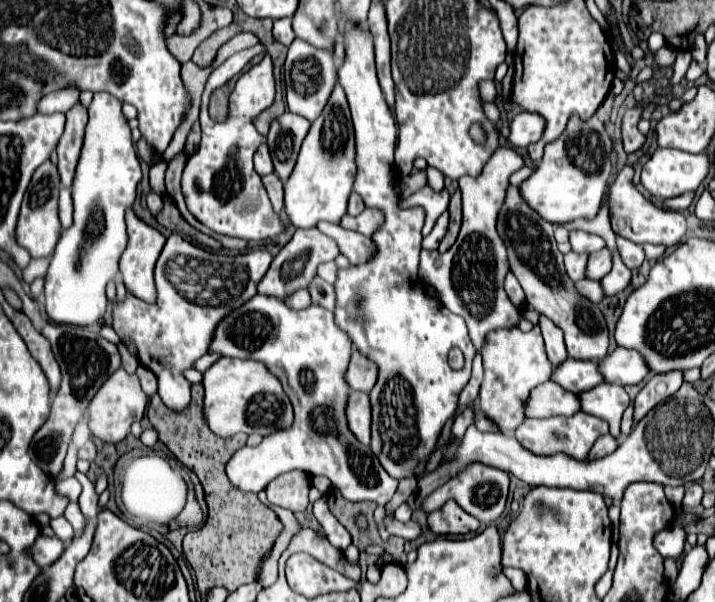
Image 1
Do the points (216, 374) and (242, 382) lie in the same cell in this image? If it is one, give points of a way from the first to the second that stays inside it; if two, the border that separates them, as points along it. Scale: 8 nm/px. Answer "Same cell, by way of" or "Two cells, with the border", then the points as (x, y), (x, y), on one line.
Same cell, by way of (229, 382)

